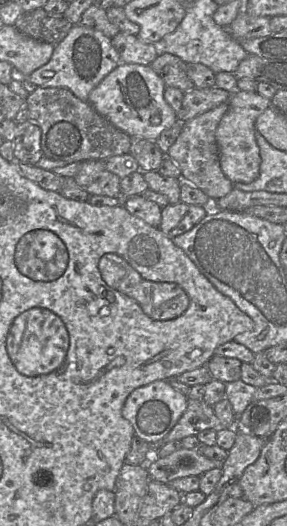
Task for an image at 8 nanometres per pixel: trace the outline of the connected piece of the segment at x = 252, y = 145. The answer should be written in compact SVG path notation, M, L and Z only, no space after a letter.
M238 91L228 103L228 109L216 130L221 170L232 183L251 183L257 179L260 170L260 151L256 143L255 121L271 101L257 92Z

